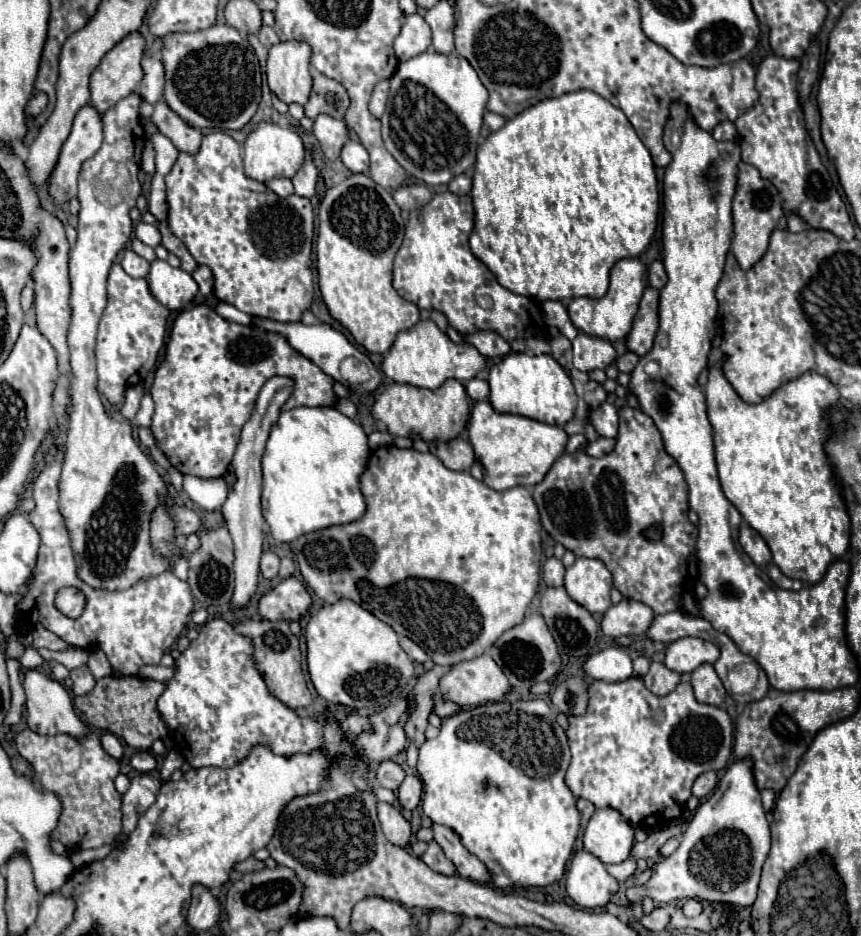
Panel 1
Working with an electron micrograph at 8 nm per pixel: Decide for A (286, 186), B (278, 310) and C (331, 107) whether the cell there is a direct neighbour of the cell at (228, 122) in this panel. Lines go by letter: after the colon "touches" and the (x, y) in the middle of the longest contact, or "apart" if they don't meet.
A: apart
B: touches (223, 130)
C: apart

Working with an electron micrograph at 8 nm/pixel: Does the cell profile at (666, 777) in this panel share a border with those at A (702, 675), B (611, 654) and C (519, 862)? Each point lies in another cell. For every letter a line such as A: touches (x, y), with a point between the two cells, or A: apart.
A: touches (702, 701)
B: touches (610, 682)
C: touches (567, 766)

